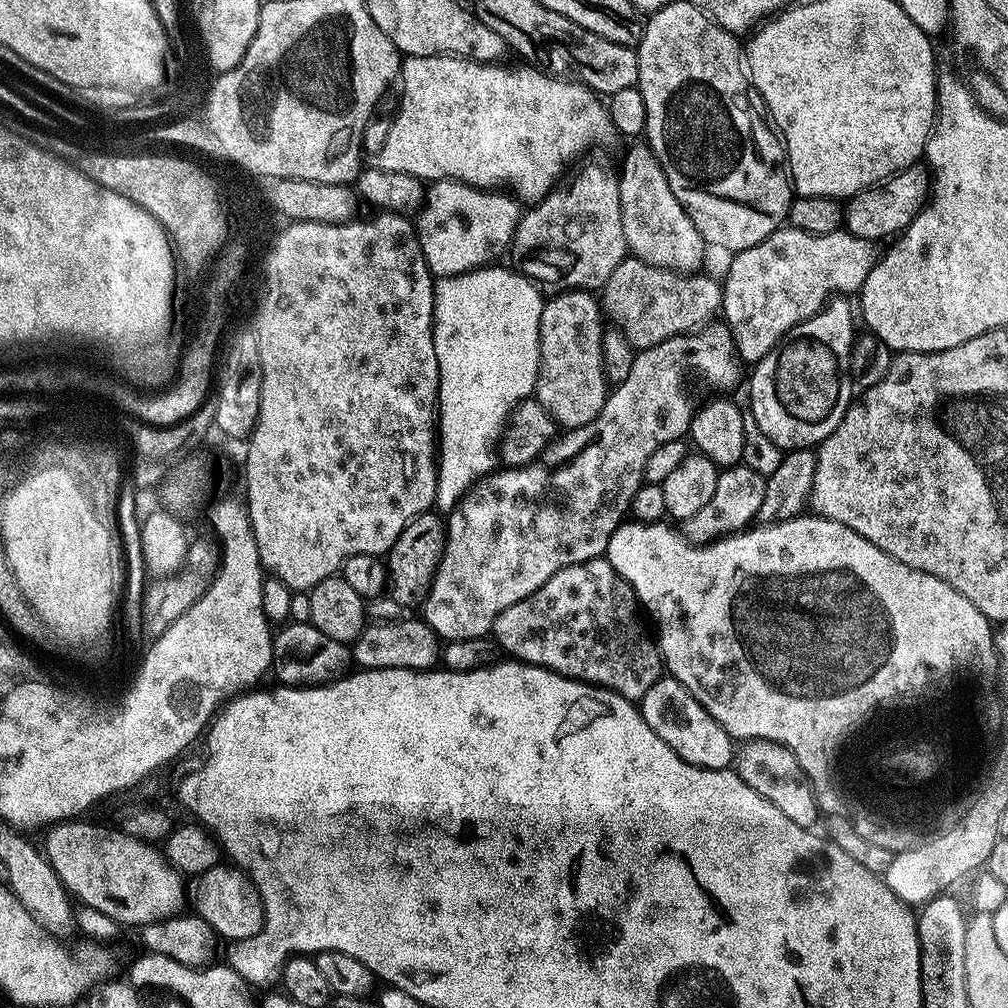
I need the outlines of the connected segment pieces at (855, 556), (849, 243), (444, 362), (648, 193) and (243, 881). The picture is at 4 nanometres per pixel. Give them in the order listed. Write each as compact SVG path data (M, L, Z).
M801 514L792 520L741 530L699 546L688 543L677 529L675 532L666 525L664 522L620 524L610 538L606 558L614 566L617 576L621 576L635 590L636 599L643 611L647 615L649 612L656 619L655 631L658 633L660 655L664 658L667 675L673 676L737 741L773 740L792 751L794 758L798 758L798 766L802 766L804 775L816 791L817 801L821 805L836 804L834 794L830 794L826 782L828 748L831 744L836 744L840 732L848 728L851 720L856 720L860 712L868 709L869 702L879 696L888 696L888 692L893 692L895 688L920 684L920 680L926 678L927 668L956 668L956 664L964 664L971 656L988 648L988 630L993 625L976 609L974 602L970 602L970 598L962 598L962 594L958 594L958 590L954 590L954 586L950 586L942 578L934 578L934 574L919 572L898 562L898 558L890 558L890 554L878 550L874 542L866 542L862 534L854 534L854 530L850 530L850 526L842 526L842 522L827 520L815 514Z
M781 226L775 232L770 233L762 242L758 242L758 246L750 246L746 250L735 253L731 257L732 260L728 264L728 273L722 277L722 291L723 303L722 314L723 319L726 321L729 328L732 329L733 339L736 341L736 351L744 362L755 362L764 357L767 352L775 346L779 340L784 339L788 332L794 327L802 323L803 320L809 320L812 316L816 315L821 308L827 305L828 301L839 297L841 294L848 294L844 292L852 292L852 294L859 293L861 286L866 282L866 278L870 274L870 270L876 264L878 259L878 251L876 252L877 245L873 241L866 238L860 238L847 230L838 232L831 232L830 234L810 234L806 230L798 230L791 226Z
M481 266L461 276L441 276L435 281L434 314L432 315L432 333L434 334L434 354L438 354L438 374L440 375L440 395L438 397L438 471L436 474L436 504L451 510L456 507L461 496L472 487L481 476L487 476L497 467L498 458L488 450L492 438L499 435L511 417L512 409L522 400L529 399L536 390L537 370L540 368L540 319L544 309L545 297L540 296L541 289L519 270Z
M636 142L626 154L622 162L622 170L618 172L619 179L619 202L622 206L622 228L626 235L626 242L629 253L644 263L664 270L671 270L682 274L692 274L699 271L704 260L704 254L708 251L708 246L704 243L704 239L690 221L689 216L685 212L685 208L681 206L674 192L670 188L669 182L666 181L665 172L661 168L661 164L647 143Z
M221 862L200 875L195 884L195 915L202 917L216 931L217 937L224 939L225 936L228 942L235 942L254 938L254 934L264 929L262 898L247 872L241 872L239 868Z

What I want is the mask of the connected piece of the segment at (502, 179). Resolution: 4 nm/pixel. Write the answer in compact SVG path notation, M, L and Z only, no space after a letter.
M409 56L403 61L398 75L404 79L404 97L400 100L400 109L384 136L384 145L380 148L379 167L395 172L405 172L417 176L425 182L438 180L460 180L472 188L485 190L507 190L517 201L531 206L545 200L550 192L561 183L560 175L579 158L583 152L591 150L595 144L614 136L614 129L605 101L593 92L587 84L581 84L575 79L559 80L556 76L547 76L547 71L536 66L520 62L517 68L503 68L500 62L480 63L477 60L464 60L461 56Z

